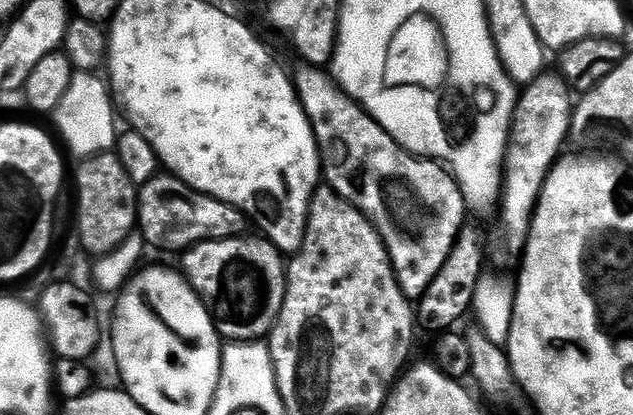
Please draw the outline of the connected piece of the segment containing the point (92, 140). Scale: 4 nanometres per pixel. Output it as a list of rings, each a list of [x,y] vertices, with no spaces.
[[[78,71],[71,77],[67,91],[63,95],[63,99],[59,102],[56,110],[58,117],[58,131],[62,134],[61,142],[70,146],[70,151],[77,157],[89,157],[91,155],[100,155],[110,153],[116,147],[116,130],[114,131],[114,111],[116,115],[116,103],[112,98],[112,92],[108,86],[107,80],[102,79],[98,73],[88,71]]]

